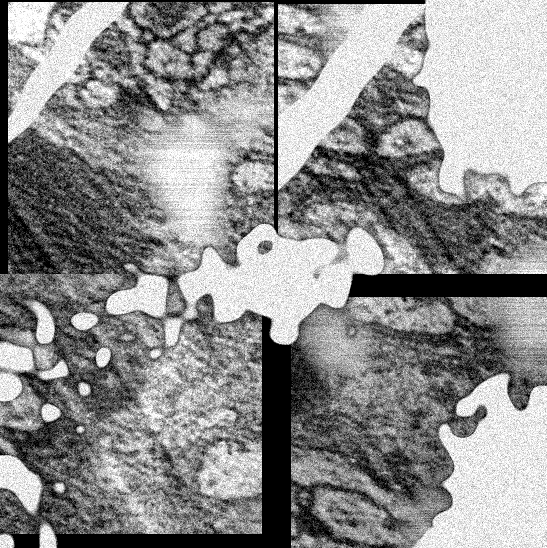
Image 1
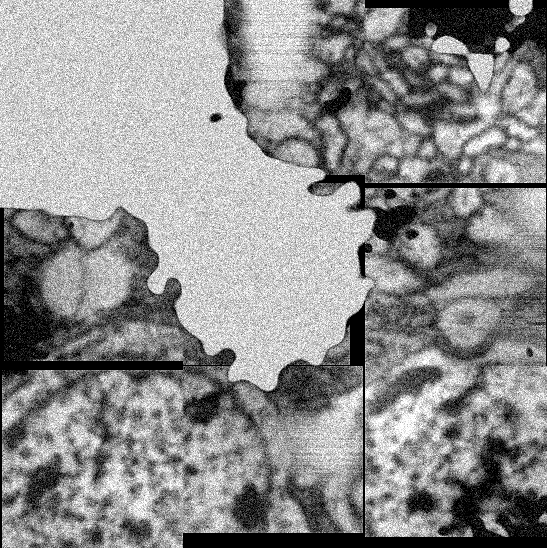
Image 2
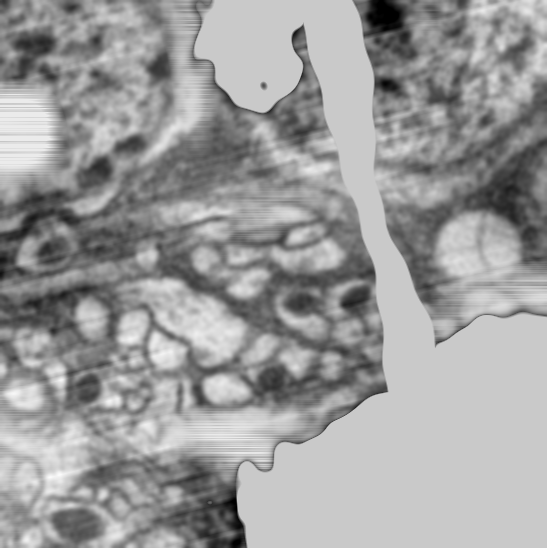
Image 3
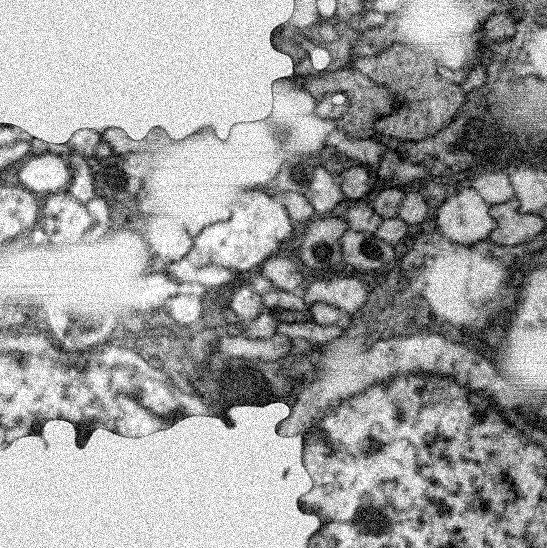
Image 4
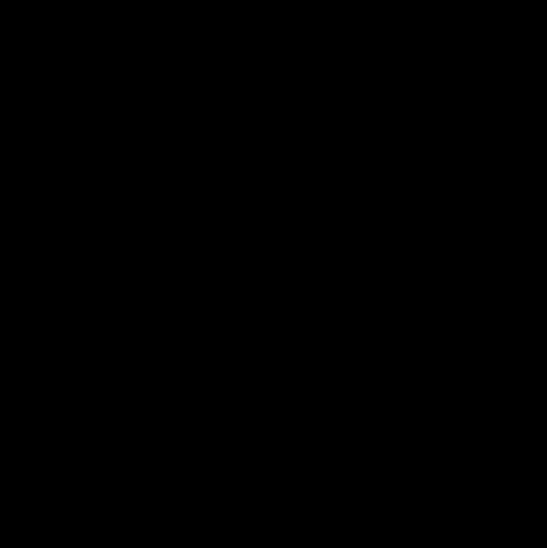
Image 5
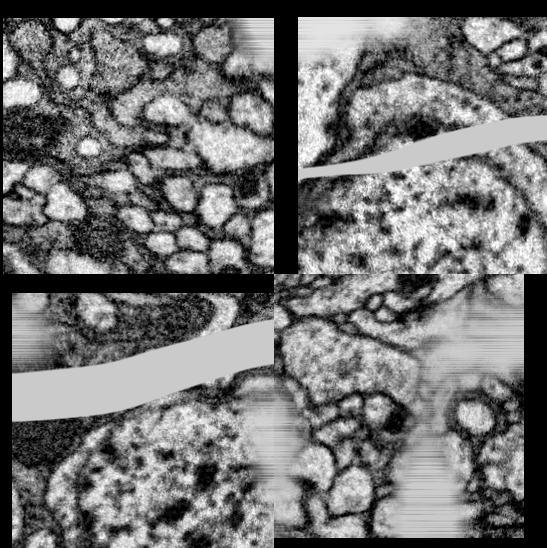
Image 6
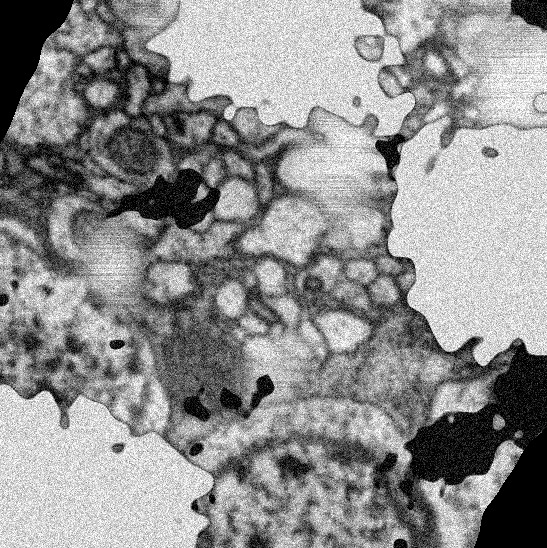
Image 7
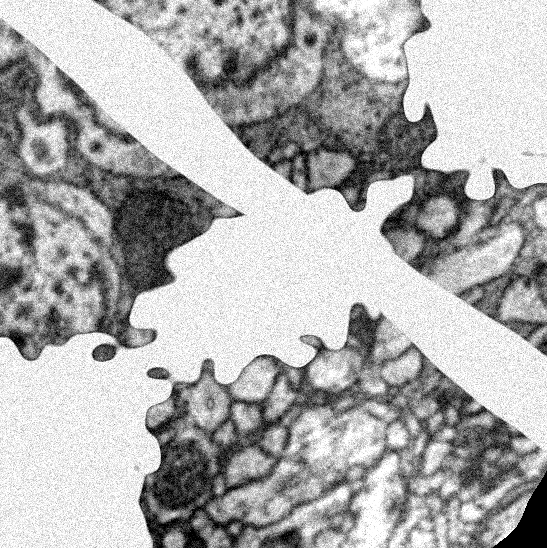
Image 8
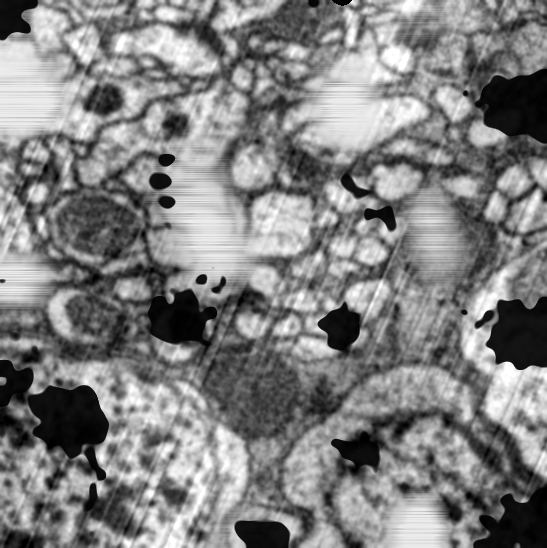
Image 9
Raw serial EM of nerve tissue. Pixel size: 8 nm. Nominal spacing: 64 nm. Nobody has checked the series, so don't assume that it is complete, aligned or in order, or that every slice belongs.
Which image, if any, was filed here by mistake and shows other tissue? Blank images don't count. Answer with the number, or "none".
1

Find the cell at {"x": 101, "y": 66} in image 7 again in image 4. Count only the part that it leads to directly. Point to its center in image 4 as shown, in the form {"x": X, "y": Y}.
{"x": 7, "y": 155}

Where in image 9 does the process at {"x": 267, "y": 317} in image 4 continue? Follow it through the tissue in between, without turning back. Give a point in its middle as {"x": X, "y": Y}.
{"x": 290, "y": 326}

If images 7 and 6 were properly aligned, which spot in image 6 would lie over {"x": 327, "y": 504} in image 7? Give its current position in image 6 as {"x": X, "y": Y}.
{"x": 427, "y": 217}

